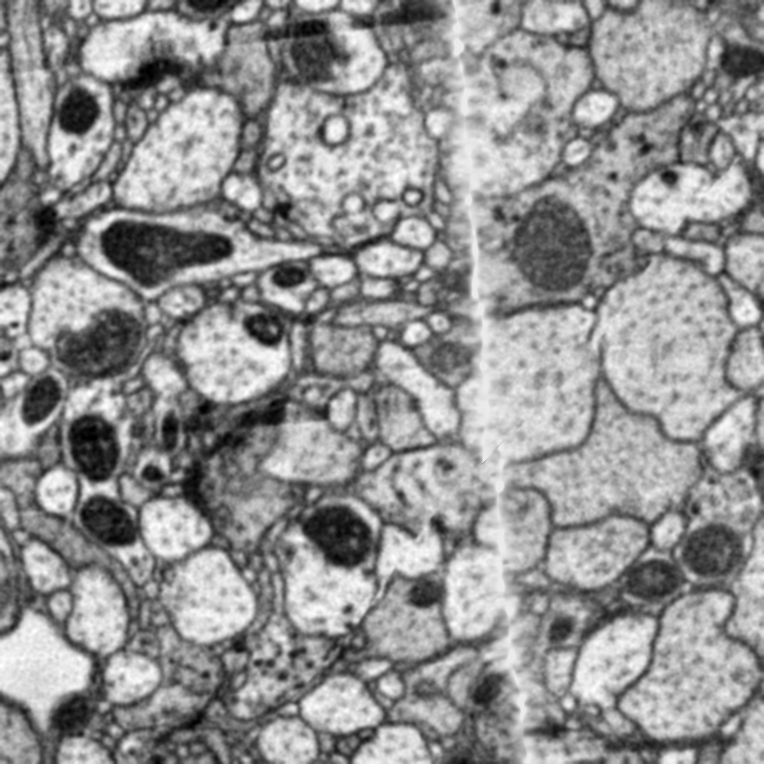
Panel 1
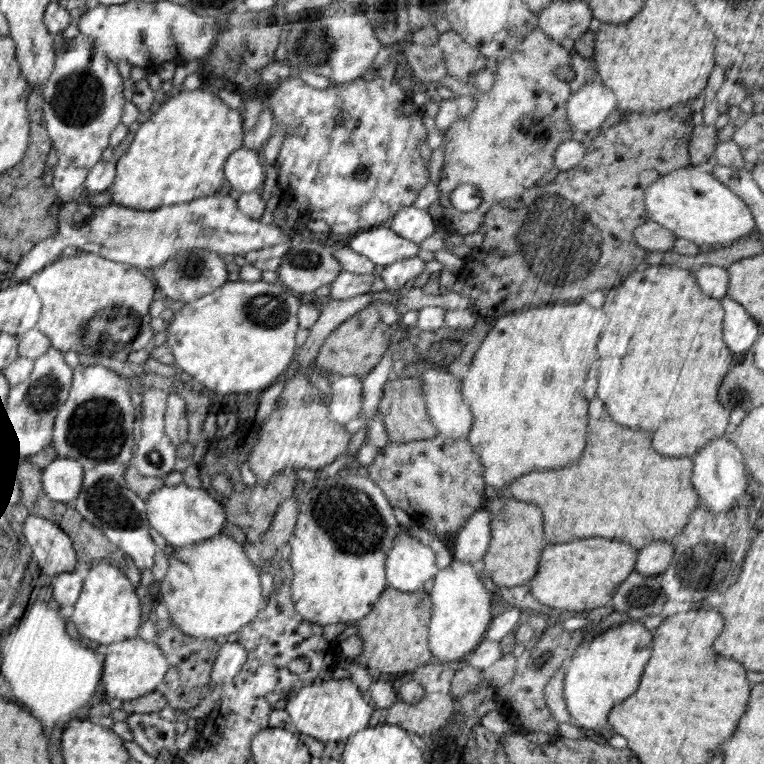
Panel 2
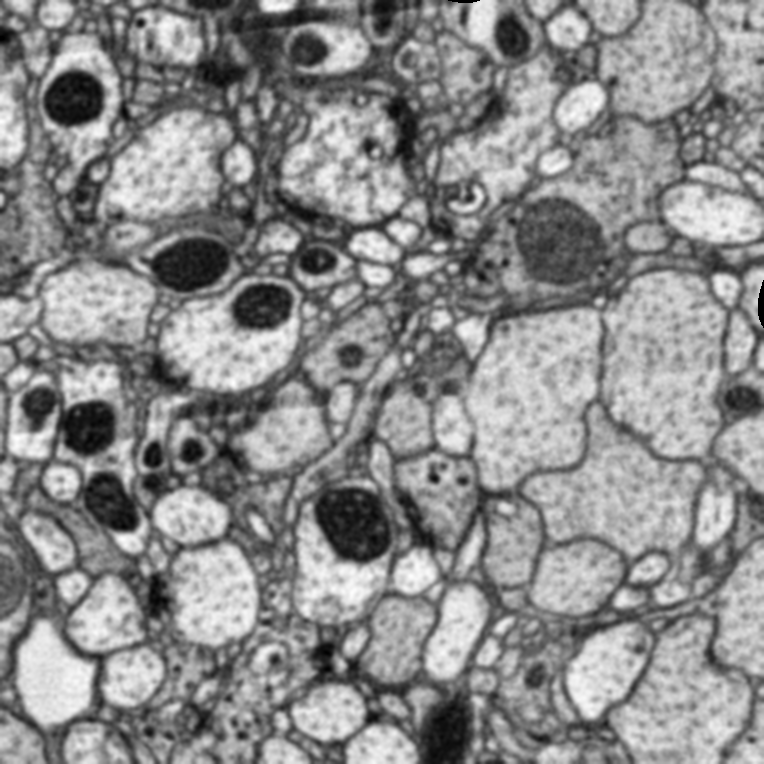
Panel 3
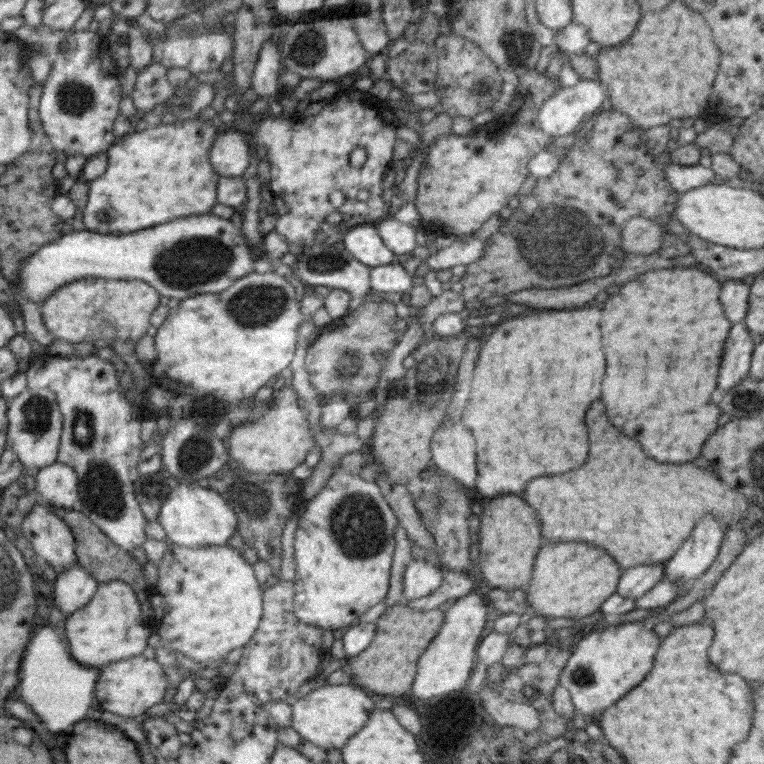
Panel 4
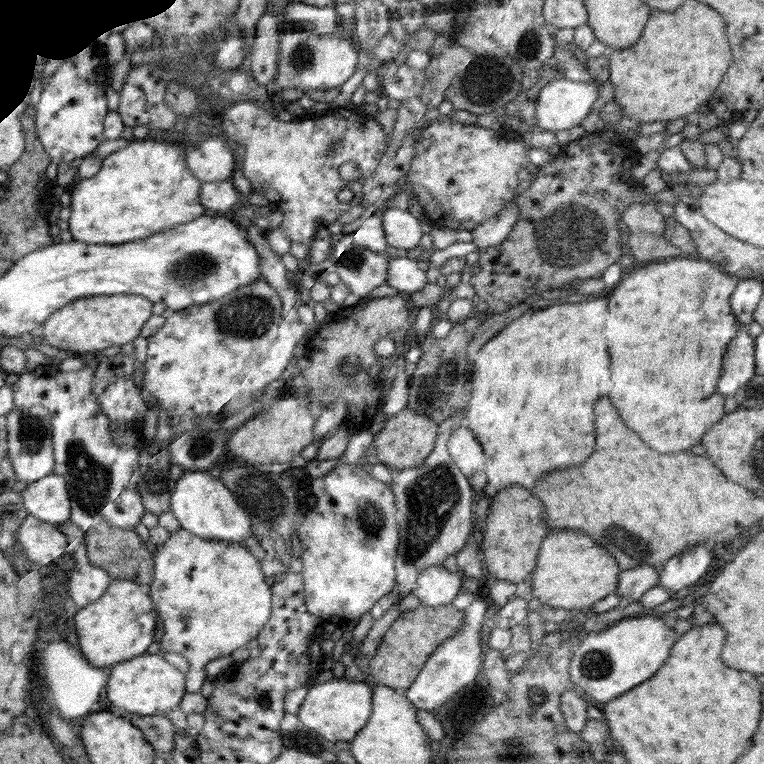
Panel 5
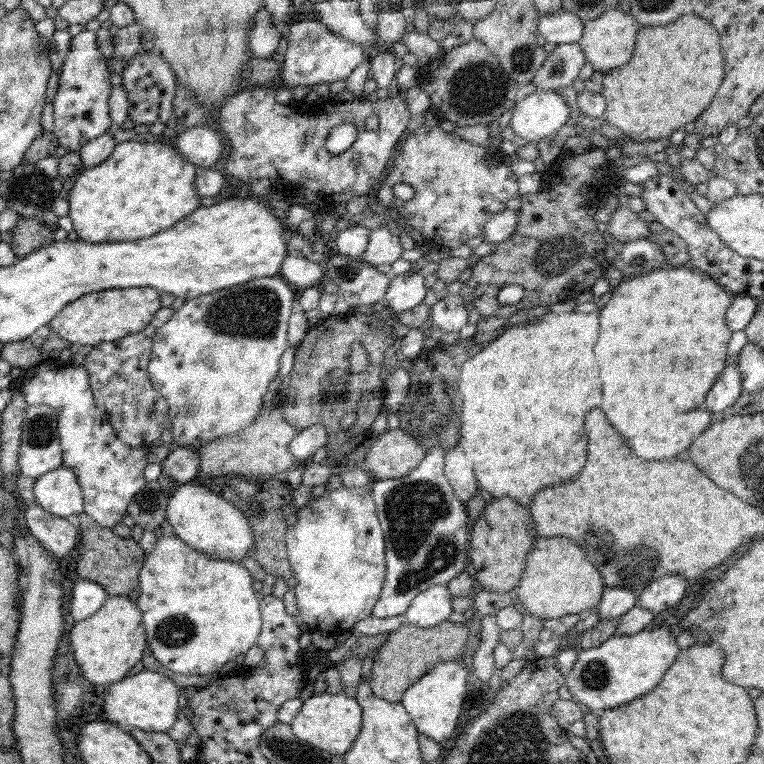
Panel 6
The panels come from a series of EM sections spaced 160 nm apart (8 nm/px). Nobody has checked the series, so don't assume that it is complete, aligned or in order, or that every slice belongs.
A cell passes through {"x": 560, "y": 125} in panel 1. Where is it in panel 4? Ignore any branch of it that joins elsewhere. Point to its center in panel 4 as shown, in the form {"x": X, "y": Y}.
{"x": 468, "y": 180}

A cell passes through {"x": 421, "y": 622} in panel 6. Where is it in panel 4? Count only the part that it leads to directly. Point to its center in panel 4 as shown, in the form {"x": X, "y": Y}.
{"x": 422, "y": 578}

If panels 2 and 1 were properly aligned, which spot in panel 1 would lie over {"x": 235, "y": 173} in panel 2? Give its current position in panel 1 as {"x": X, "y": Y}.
{"x": 229, "y": 187}

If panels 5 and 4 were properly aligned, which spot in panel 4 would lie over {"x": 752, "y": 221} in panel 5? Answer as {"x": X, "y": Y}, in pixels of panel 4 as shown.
{"x": 744, "y": 230}

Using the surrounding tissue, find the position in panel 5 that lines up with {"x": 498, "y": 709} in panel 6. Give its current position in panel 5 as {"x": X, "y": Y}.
{"x": 506, "y": 700}

